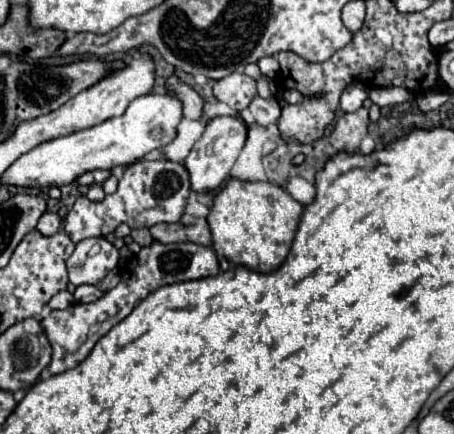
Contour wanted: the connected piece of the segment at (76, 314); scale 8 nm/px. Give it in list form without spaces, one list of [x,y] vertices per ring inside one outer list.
[[[152,242],[150,246],[144,246],[124,268],[120,284],[112,290],[108,290],[98,302],[94,304],[72,304],[66,310],[52,310],[52,314],[42,322],[42,328],[52,344],[52,362],[50,372],[60,374],[74,366],[78,366],[94,348],[94,344],[110,332],[112,326],[122,322],[132,310],[134,304],[142,298],[146,298],[150,292],[158,290],[160,286],[174,284],[174,282],[186,282],[206,276],[216,276],[220,272],[216,254],[208,246],[198,246],[194,242],[176,242],[176,244],[160,244]]]

